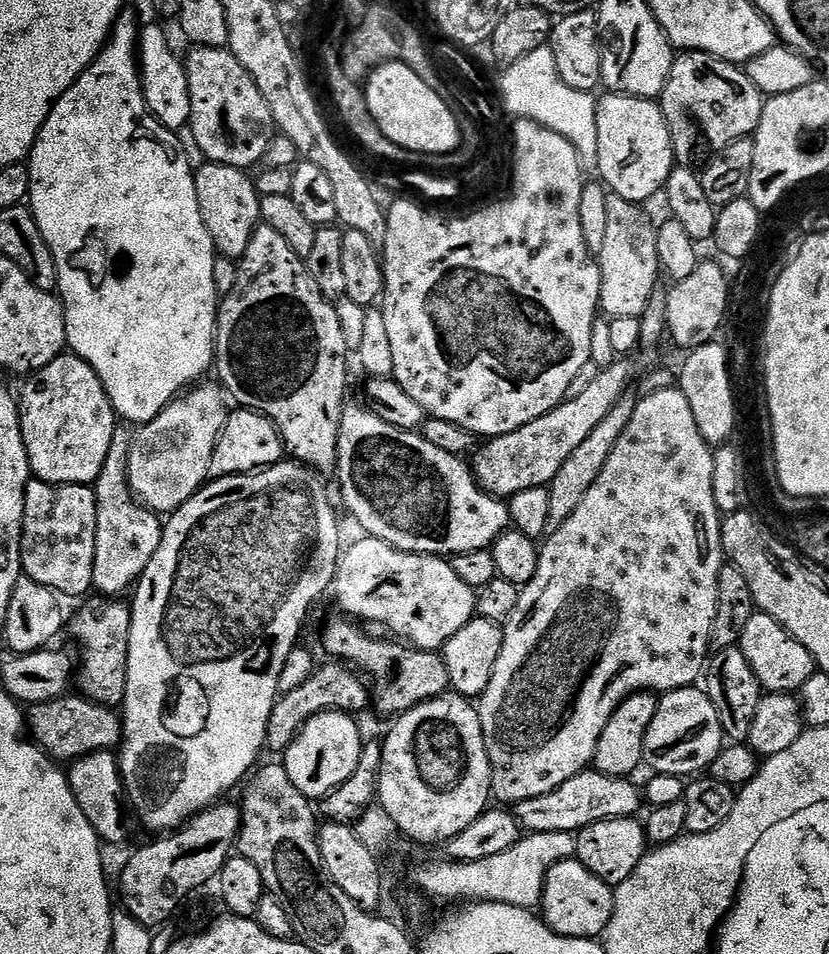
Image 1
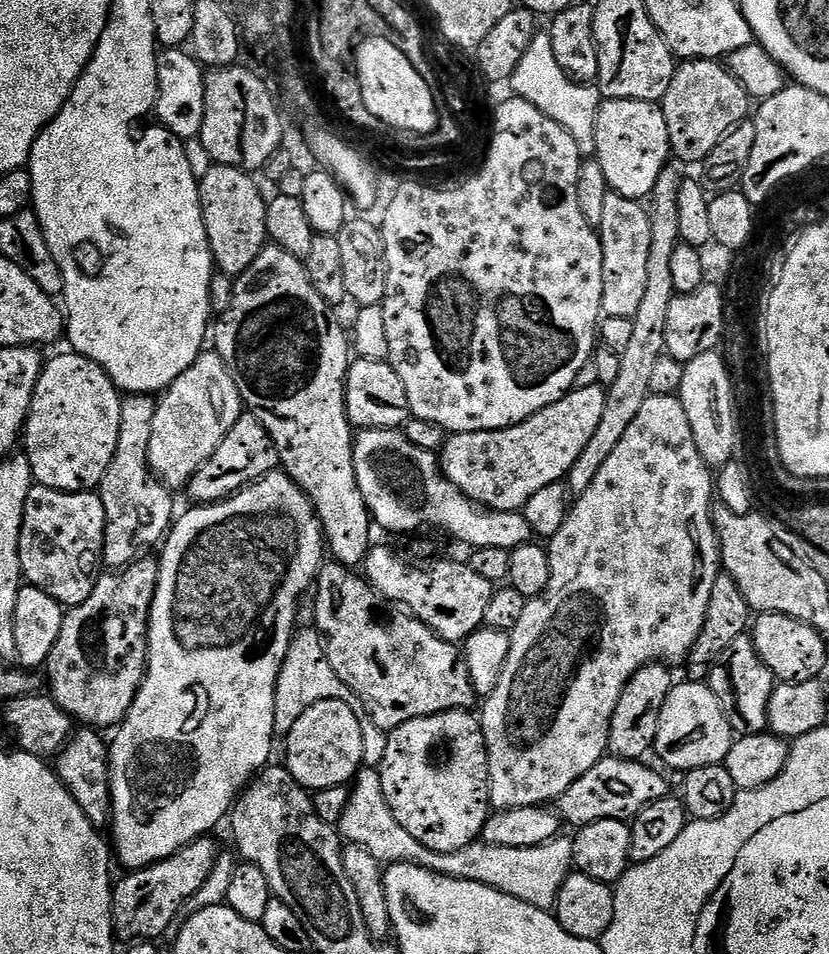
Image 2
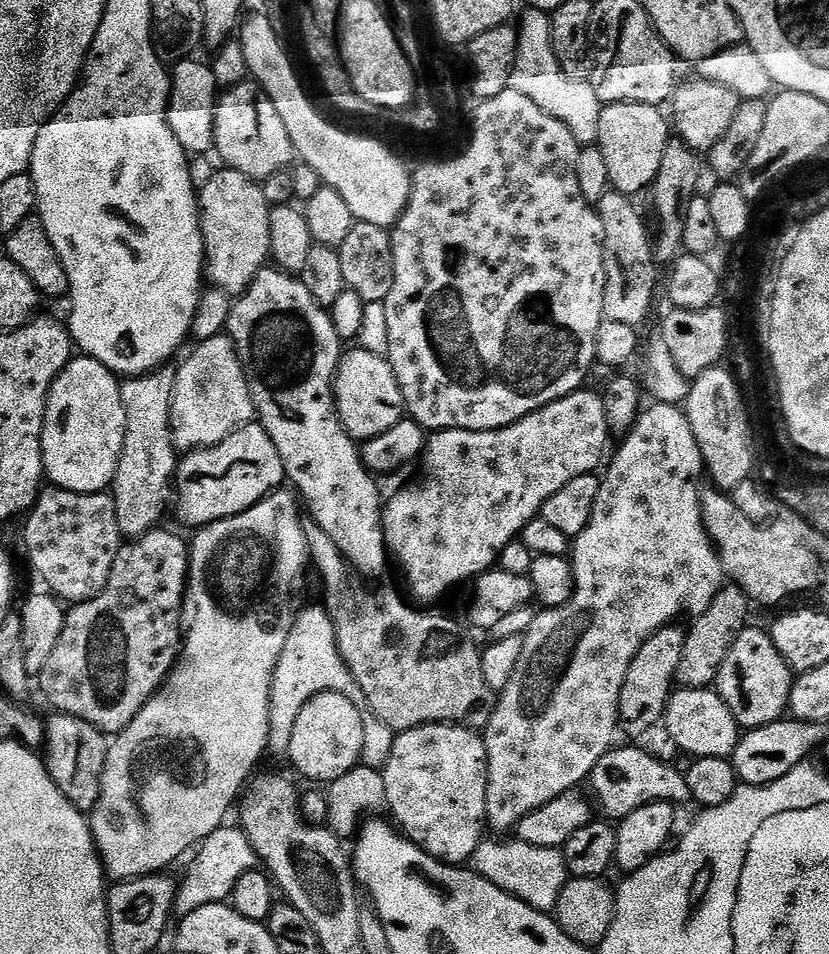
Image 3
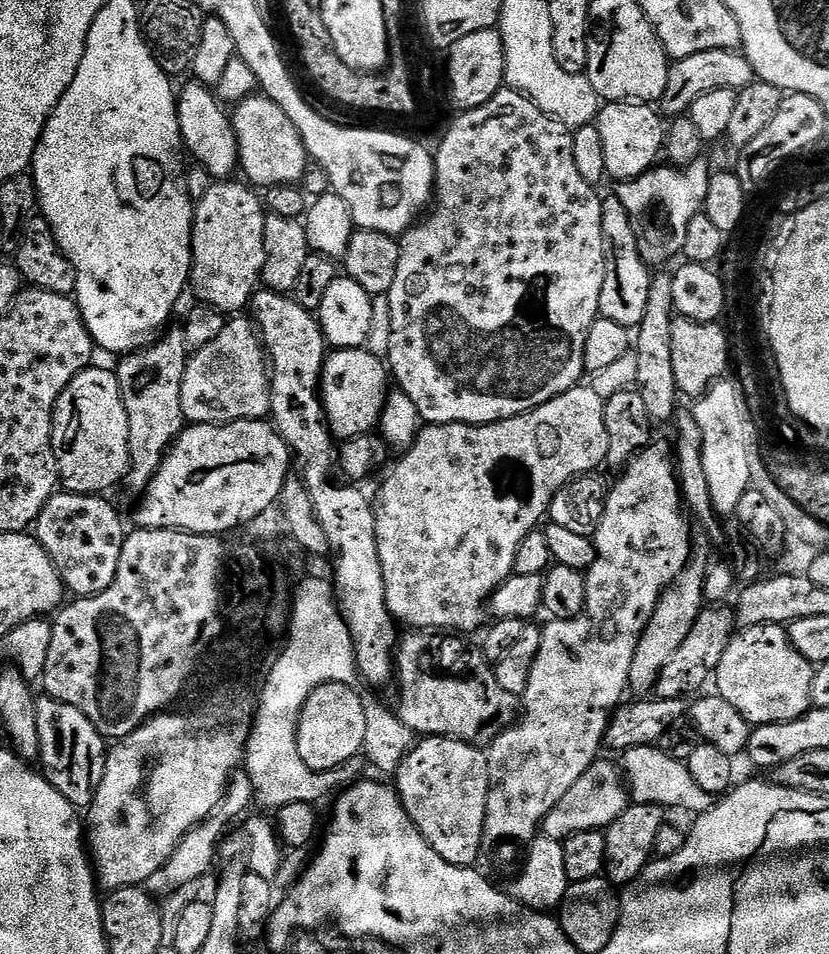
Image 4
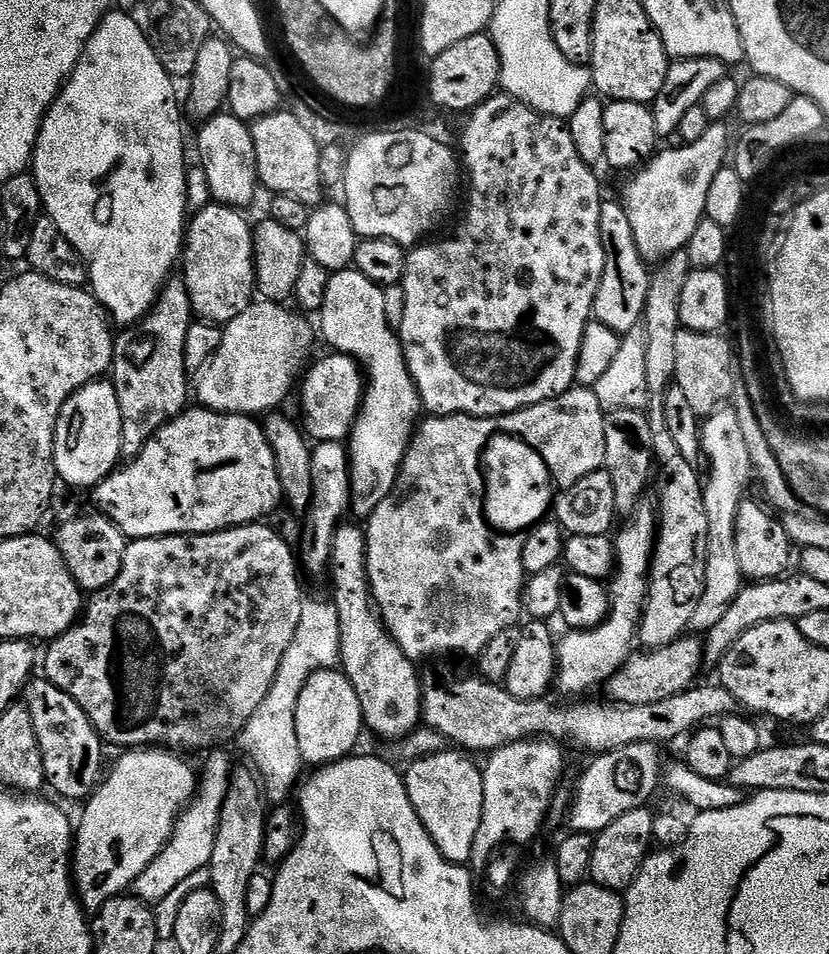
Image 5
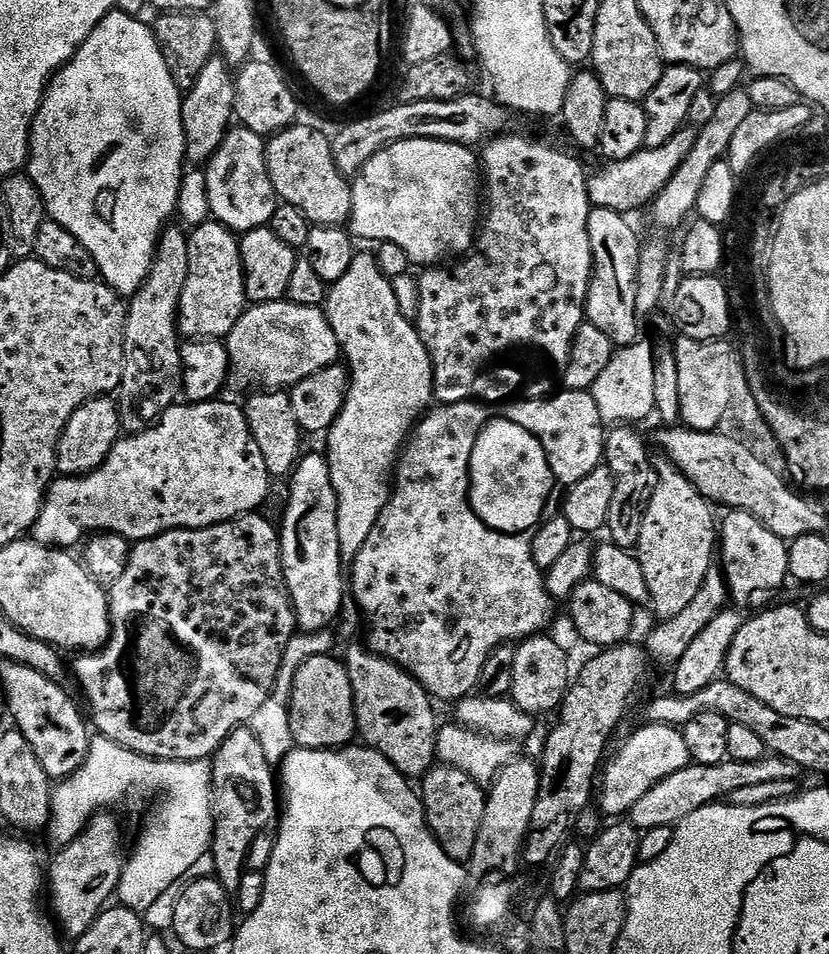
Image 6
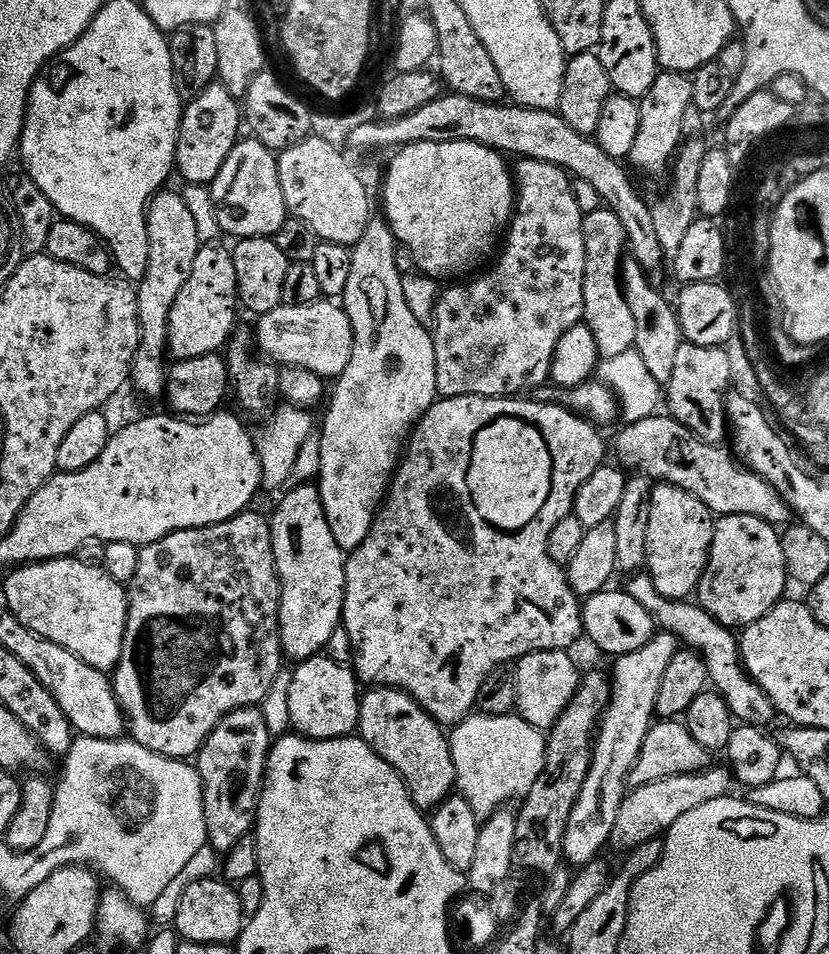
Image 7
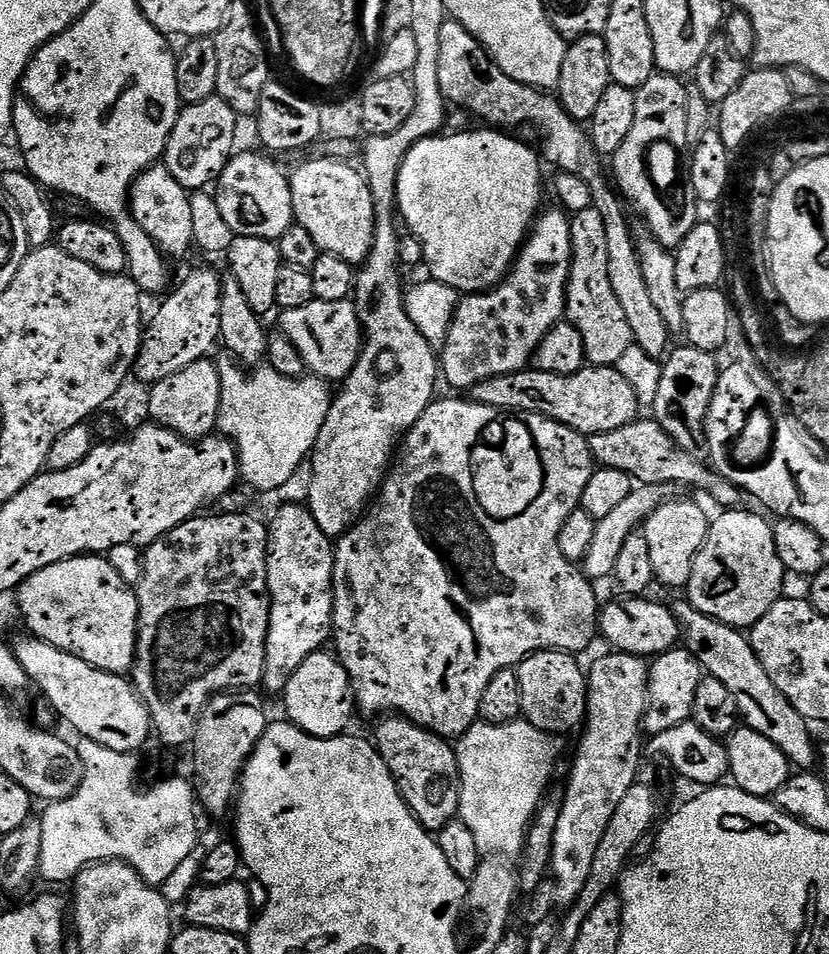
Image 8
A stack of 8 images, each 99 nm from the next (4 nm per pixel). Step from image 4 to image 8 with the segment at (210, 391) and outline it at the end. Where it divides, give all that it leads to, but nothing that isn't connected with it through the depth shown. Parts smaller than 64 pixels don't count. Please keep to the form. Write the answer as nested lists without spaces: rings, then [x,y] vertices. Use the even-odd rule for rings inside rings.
[[[314,299],[306,306],[294,310],[283,310],[279,313],[279,331],[284,333],[304,359],[305,369],[313,376],[319,376],[329,382],[347,380],[352,368],[358,362],[362,347],[362,329],[360,315],[351,299],[342,302],[322,302]]]

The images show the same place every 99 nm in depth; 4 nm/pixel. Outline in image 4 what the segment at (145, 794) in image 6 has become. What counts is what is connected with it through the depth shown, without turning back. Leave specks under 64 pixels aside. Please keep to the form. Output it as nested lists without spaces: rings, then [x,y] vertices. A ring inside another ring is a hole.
[[[243,770],[233,772],[232,779],[228,782],[228,788],[224,791],[224,796],[218,802],[218,806],[212,812],[212,815],[207,816],[201,824],[190,829],[183,842],[174,850],[172,857],[154,874],[150,874],[146,885],[147,892],[153,898],[165,898],[174,894],[176,890],[181,889],[188,882],[208,874],[213,869],[212,858],[216,854],[216,847],[219,846],[220,839],[224,836],[224,831],[228,828],[228,823],[231,820],[238,819],[241,815],[240,820],[249,811],[247,808],[253,807],[253,804],[252,783],[247,772]]]

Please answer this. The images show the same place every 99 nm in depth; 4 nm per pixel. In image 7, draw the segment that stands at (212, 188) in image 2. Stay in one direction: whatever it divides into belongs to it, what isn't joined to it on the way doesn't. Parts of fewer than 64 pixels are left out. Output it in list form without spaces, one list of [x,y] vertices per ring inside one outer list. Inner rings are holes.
[[[215,242],[200,247],[198,258],[194,258],[194,266],[190,266],[186,286],[182,286],[178,298],[174,298],[168,322],[168,350],[173,361],[219,353],[231,338],[232,329],[237,327],[238,278],[234,274],[231,251],[220,246]]]

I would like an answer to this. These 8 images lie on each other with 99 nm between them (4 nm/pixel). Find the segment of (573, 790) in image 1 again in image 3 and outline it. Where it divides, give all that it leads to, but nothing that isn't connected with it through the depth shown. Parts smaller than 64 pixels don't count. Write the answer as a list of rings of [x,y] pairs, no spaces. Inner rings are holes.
[[[613,747],[594,766],[590,777],[591,799],[605,812],[607,819],[620,822],[648,803],[668,803],[673,806],[689,803],[692,795],[688,789],[688,778],[683,771],[663,764],[656,756],[640,748]]]

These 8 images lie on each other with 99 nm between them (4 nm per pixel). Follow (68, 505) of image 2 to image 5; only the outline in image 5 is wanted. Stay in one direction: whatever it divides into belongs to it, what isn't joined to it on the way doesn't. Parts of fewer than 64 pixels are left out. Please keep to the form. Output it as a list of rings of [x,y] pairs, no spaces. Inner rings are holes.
[[[91,510],[85,516],[72,516],[60,524],[60,529],[54,535],[54,543],[74,582],[85,593],[101,592],[122,570],[122,558],[126,554],[129,537],[118,530],[118,526],[108,516],[99,511]]]

